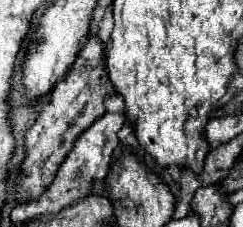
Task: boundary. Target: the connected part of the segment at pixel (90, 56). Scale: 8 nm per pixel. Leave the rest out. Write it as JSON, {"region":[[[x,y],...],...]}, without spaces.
{"region":[[[90,35],[68,75],[54,87],[48,103],[42,105],[38,119],[26,133],[28,155],[22,163],[24,173],[20,179],[20,201],[36,199],[44,193],[80,133],[84,133],[98,117],[102,117],[102,113],[106,113],[104,97],[108,93],[114,93],[114,89],[108,83],[108,75],[102,63],[102,41],[100,37]]]}

